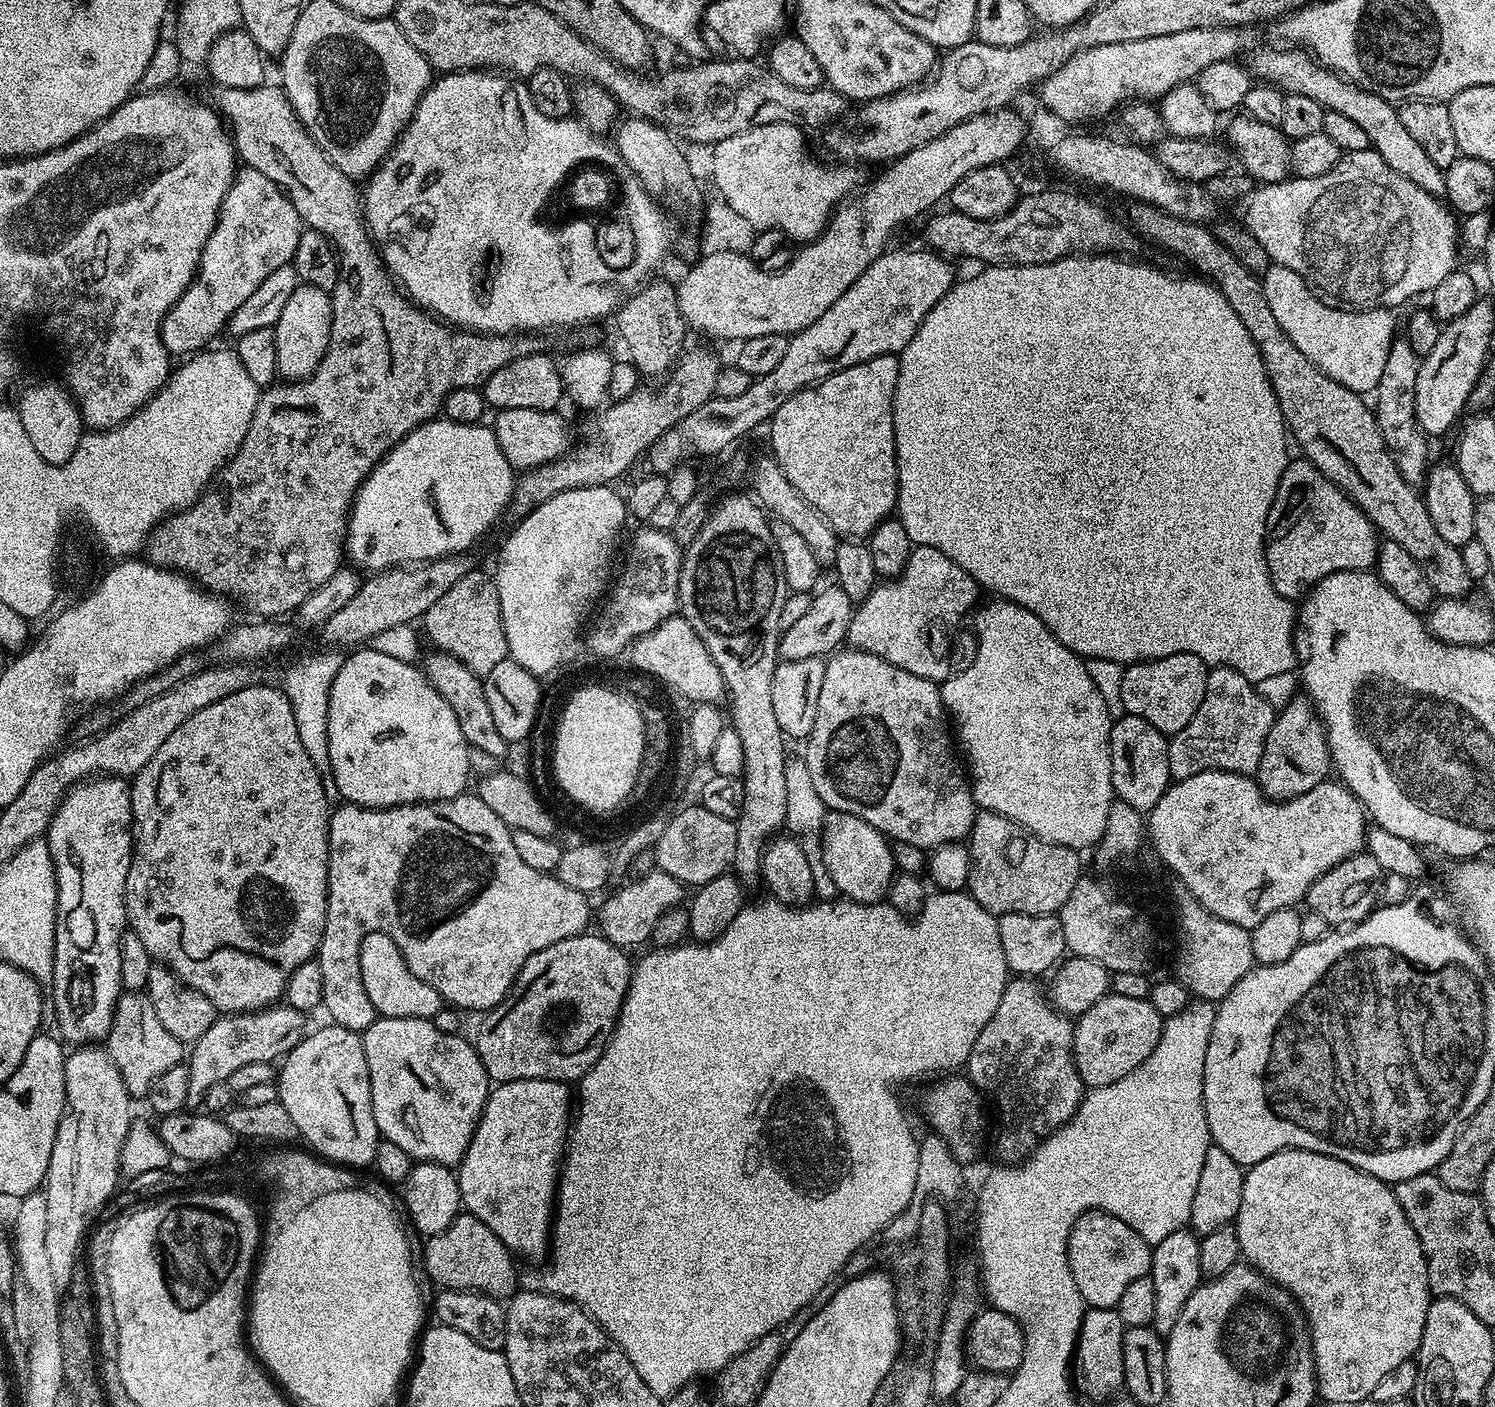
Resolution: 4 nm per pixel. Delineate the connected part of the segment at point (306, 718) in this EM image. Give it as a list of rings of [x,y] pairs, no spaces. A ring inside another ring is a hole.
[[[326,650],[326,658],[318,658],[314,654],[314,662],[306,666],[297,666],[295,663],[289,667],[284,676],[282,691],[294,710],[294,722],[298,726],[298,738],[302,738],[302,746],[306,746],[306,754],[310,754],[310,762],[318,770],[322,778],[322,790],[326,790],[329,802],[341,799],[338,782],[334,782],[334,770],[330,766],[330,738],[328,737],[328,695],[334,686],[334,678],[342,666],[344,656],[336,650]]]

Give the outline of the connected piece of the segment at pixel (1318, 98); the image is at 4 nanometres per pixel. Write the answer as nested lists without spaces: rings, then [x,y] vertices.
[[[1299,46],[1280,47],[1284,48],[1251,49],[1250,71],[1257,81],[1271,82],[1288,94],[1306,94],[1306,98],[1314,98],[1314,102],[1318,102],[1327,111],[1350,118],[1350,122],[1355,122],[1363,130],[1372,151],[1384,159],[1390,170],[1398,170],[1398,174],[1410,178],[1410,182],[1422,186],[1422,190],[1432,196],[1444,196],[1444,169],[1430,162],[1426,150],[1422,150],[1422,146],[1418,146],[1415,138],[1406,131],[1406,126],[1402,126],[1402,118],[1393,101],[1383,100],[1378,94],[1359,88],[1351,80],[1345,80]]]

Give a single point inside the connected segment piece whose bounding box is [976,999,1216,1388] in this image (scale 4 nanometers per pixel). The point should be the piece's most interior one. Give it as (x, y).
(1135, 1149)

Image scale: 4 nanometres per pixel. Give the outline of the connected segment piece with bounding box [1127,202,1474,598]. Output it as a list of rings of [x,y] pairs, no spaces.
[[[1132,202],[1127,206],[1129,207],[1127,223],[1133,233],[1145,236],[1146,239],[1188,260],[1201,271],[1199,273],[1203,277],[1209,278],[1211,283],[1220,289],[1226,302],[1234,306],[1234,314],[1242,318],[1242,326],[1250,330],[1250,338],[1253,338],[1255,345],[1259,348],[1260,357],[1263,358],[1263,368],[1278,398],[1278,406],[1284,415],[1285,425],[1295,447],[1297,444],[1304,451],[1301,452],[1303,459],[1311,462],[1318,470],[1322,470],[1322,474],[1326,474],[1330,482],[1337,484],[1364,511],[1376,529],[1387,539],[1398,542],[1398,546],[1402,546],[1402,550],[1406,550],[1406,554],[1410,554],[1410,558],[1414,558],[1414,562],[1422,566],[1422,574],[1426,574],[1432,591],[1437,597],[1467,597],[1471,593],[1468,591],[1474,588],[1474,582],[1470,574],[1466,574],[1466,565],[1462,563],[1460,549],[1450,546],[1450,542],[1446,542],[1446,538],[1438,534],[1434,522],[1430,519],[1430,510],[1426,510],[1424,505],[1423,495],[1413,485],[1408,484],[1406,478],[1402,478],[1392,452],[1382,438],[1382,430],[1378,430],[1375,411],[1369,405],[1368,408],[1364,405],[1365,397],[1361,393],[1351,392],[1346,386],[1334,382],[1334,378],[1327,376],[1310,358],[1306,358],[1306,354],[1302,354],[1302,350],[1298,350],[1298,346],[1294,346],[1294,342],[1290,342],[1290,337],[1274,319],[1273,311],[1266,302],[1261,277],[1257,273],[1246,270],[1246,266],[1242,266],[1242,262],[1238,262],[1238,258],[1234,258],[1234,254],[1226,250],[1226,246],[1216,237],[1211,227],[1171,216],[1164,208],[1155,208],[1149,204]]]

